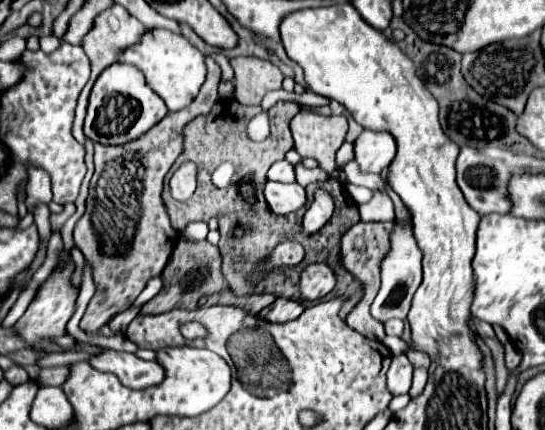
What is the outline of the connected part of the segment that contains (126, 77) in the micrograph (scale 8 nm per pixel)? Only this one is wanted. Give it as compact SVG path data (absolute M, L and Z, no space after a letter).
M113 63L97 77L91 89L83 133L87 139L101 145L125 145L145 135L167 113L169 109L165 107L163 99L147 87L137 67L129 63Z

